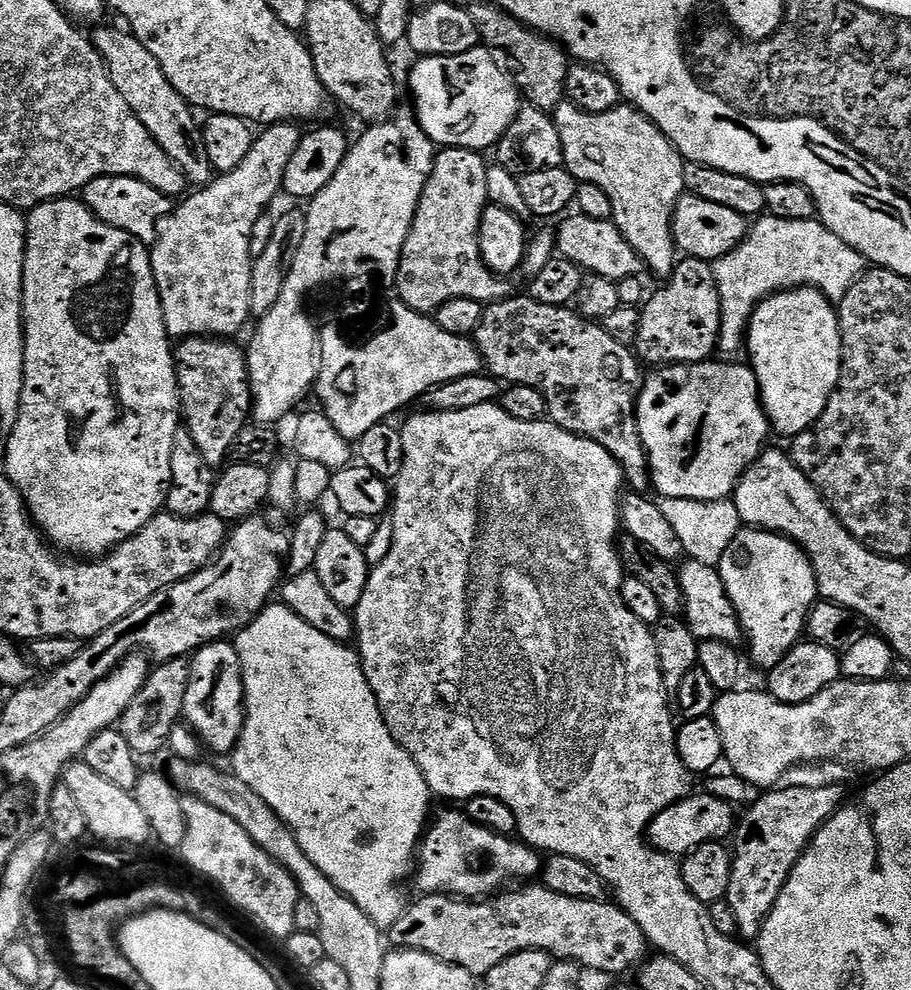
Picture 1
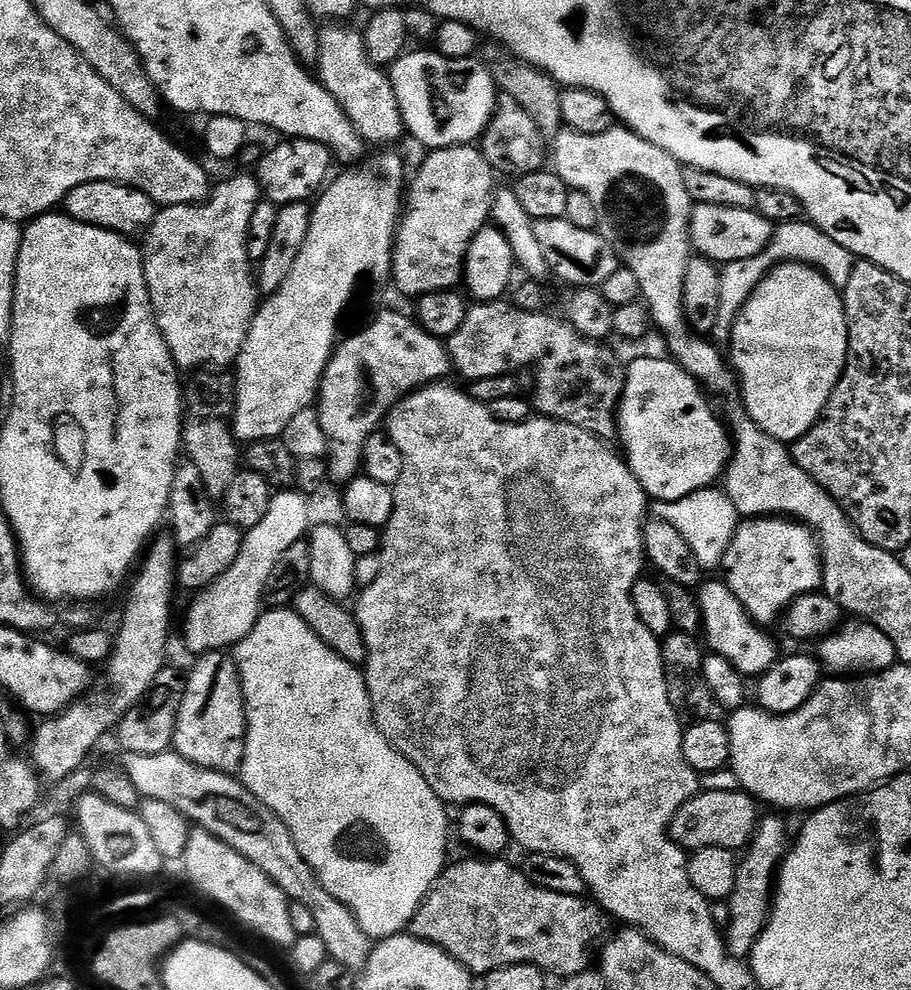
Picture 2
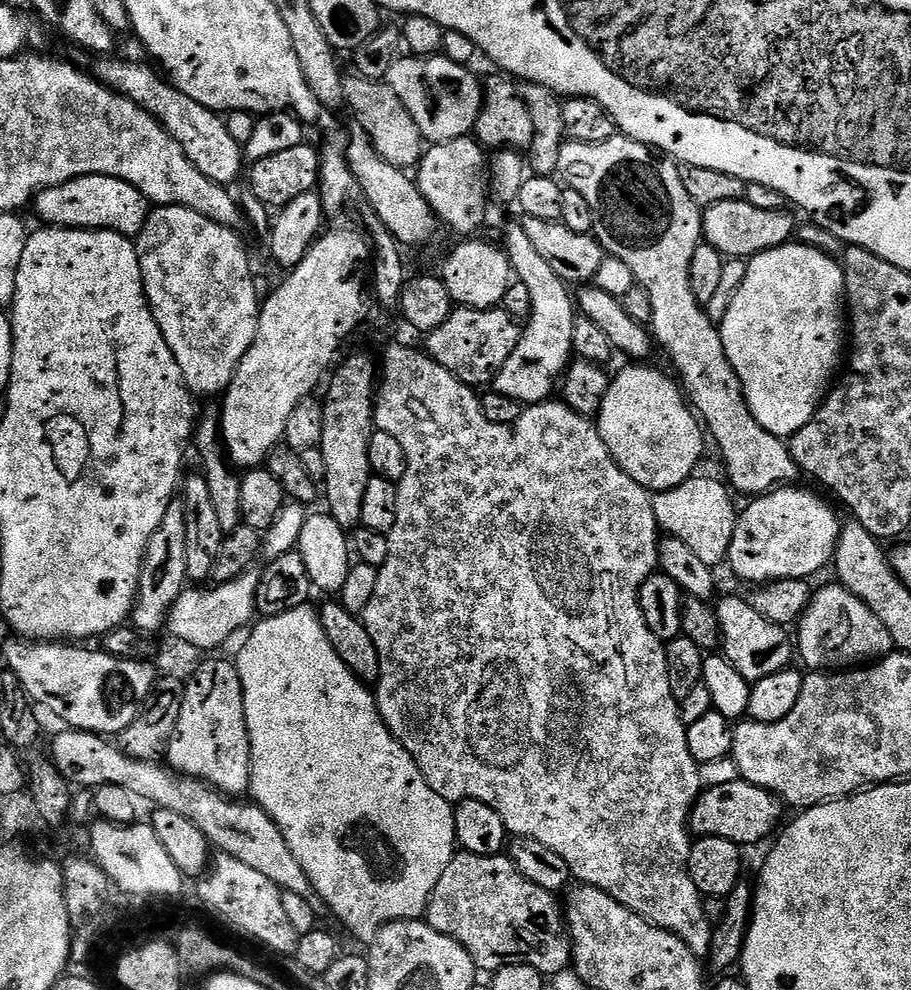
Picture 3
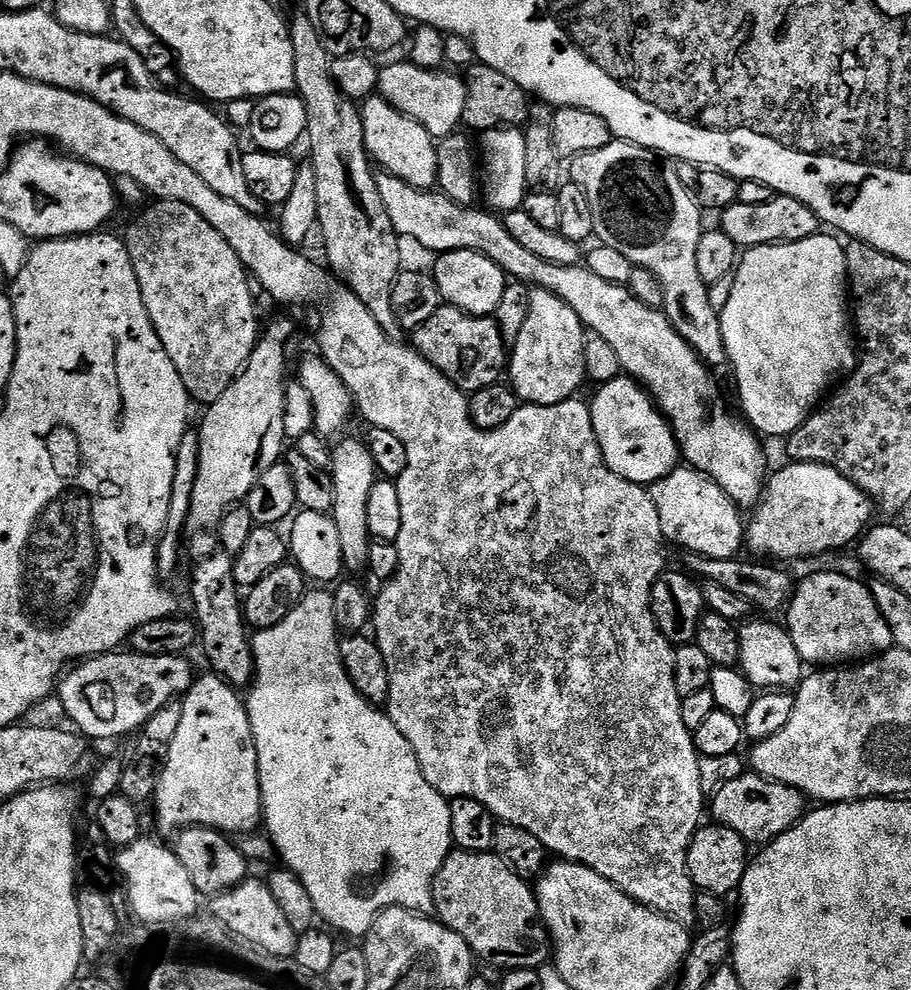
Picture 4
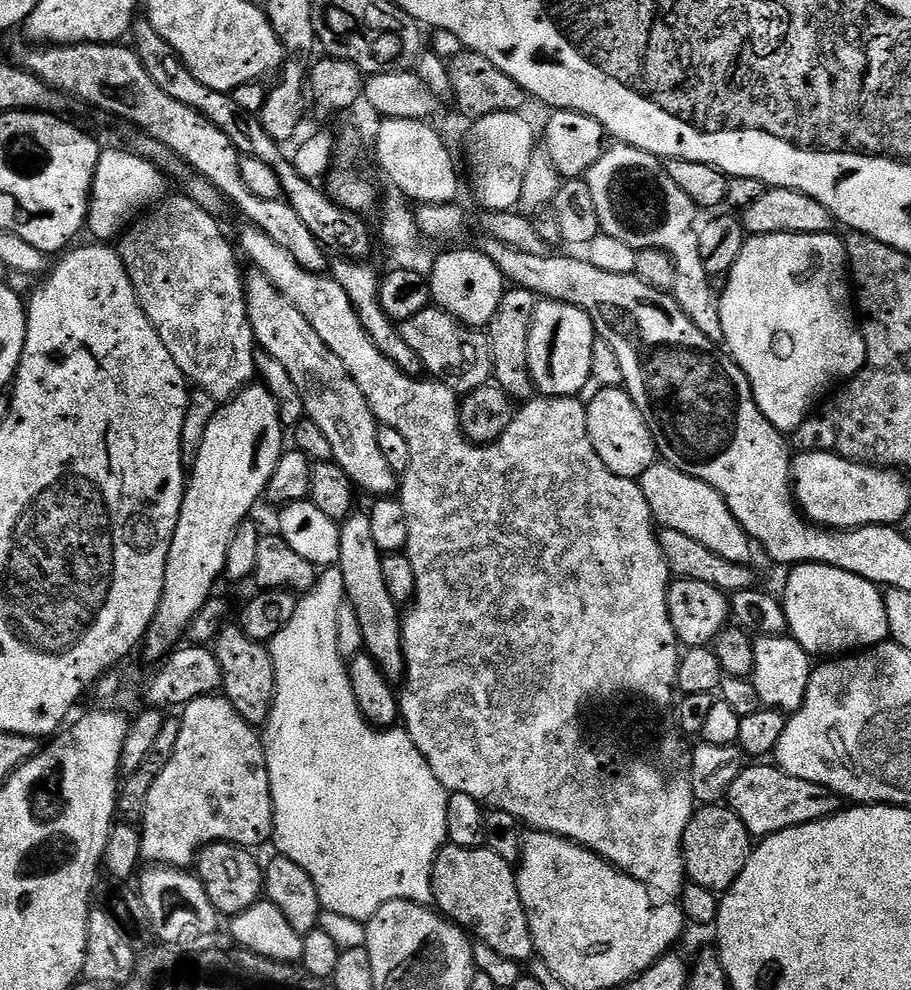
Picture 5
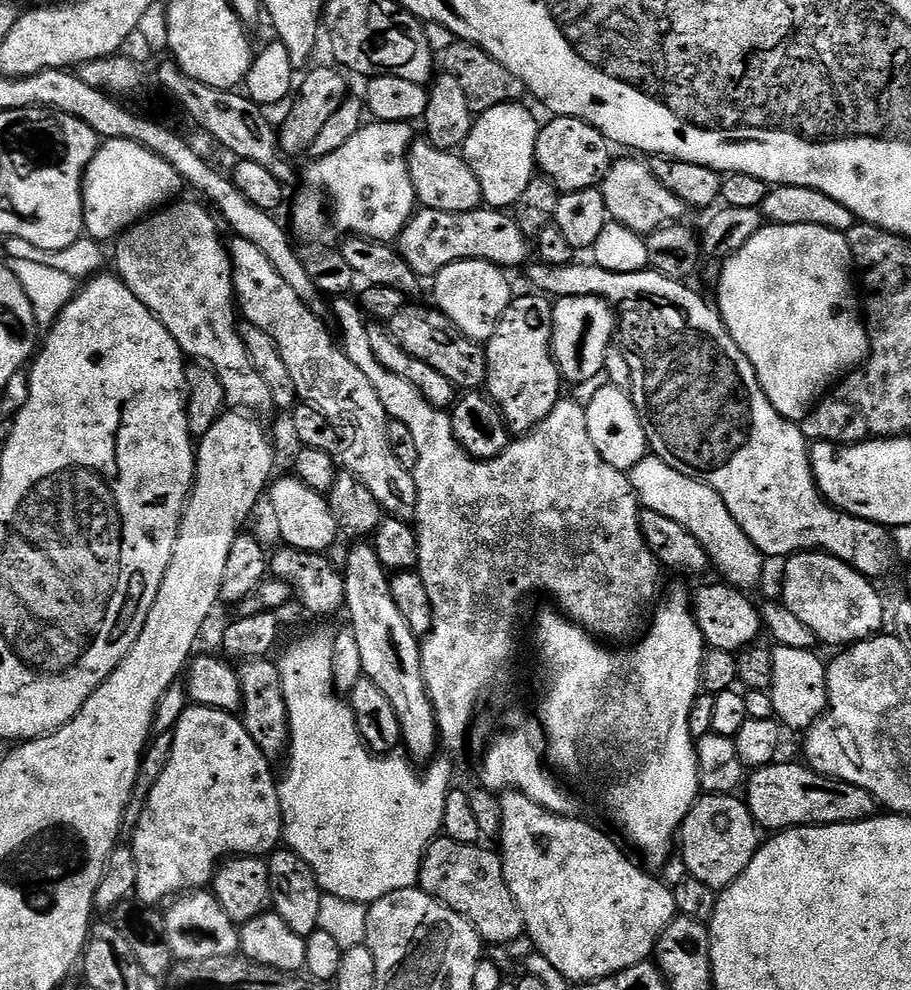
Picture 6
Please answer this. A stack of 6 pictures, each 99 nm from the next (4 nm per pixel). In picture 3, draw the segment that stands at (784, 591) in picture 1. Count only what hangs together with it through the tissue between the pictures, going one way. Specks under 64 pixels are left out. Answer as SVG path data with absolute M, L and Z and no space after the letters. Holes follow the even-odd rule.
M777 486L771 492L765 492L755 498L747 501L748 505L742 508L742 511L736 518L736 529L734 530L734 538L730 538L730 550L728 551L727 567L732 567L732 572L740 580L745 580L748 586L763 586L771 584L773 580L808 580L812 578L815 572L820 572L824 567L833 563L836 555L836 543L840 541L840 530L842 520L836 517L836 512L819 496L819 491L811 492L808 488L792 488L796 486Z

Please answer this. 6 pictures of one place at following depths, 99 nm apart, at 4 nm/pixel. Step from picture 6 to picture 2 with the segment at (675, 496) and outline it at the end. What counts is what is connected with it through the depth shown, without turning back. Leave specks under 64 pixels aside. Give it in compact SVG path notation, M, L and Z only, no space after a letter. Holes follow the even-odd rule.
M716 486L686 494L686 498L659 501L655 505L654 516L657 520L670 523L678 530L678 534L682 534L682 538L686 538L686 546L692 551L692 557L704 570L719 569L723 565L726 550L742 519L734 502L730 502L728 493Z

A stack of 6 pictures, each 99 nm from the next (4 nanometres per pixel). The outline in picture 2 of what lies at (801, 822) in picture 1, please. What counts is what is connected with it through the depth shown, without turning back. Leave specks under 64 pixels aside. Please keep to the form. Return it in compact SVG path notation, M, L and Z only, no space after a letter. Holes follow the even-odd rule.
M772 814L759 821L756 833L749 840L746 851L739 857L734 878L734 890L728 897L730 906L730 926L726 929L726 947L734 958L747 961L760 935L766 930L768 917L772 914L772 898L776 873L780 862L790 847L790 832L784 825L783 815Z

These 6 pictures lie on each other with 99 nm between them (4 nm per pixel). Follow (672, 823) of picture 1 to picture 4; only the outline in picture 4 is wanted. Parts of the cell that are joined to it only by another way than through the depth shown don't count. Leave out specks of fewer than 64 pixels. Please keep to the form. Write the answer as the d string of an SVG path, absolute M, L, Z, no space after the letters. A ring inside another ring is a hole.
M745 774L711 793L710 816L715 823L737 832L749 845L763 846L793 828L805 816L804 803L806 797L797 788L767 780L764 776Z

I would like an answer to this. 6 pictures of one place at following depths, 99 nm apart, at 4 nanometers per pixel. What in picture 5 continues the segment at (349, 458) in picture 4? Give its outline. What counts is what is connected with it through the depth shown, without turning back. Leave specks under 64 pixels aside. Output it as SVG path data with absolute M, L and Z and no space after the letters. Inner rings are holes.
M353 511L340 524L340 559L338 567L342 570L342 582L347 603L354 606L358 622L362 625L364 652L374 658L380 667L380 673L390 682L404 680L404 630L402 612L390 598L386 590L386 578L382 578L382 554L378 542L374 542L374 533L370 530L368 512Z

